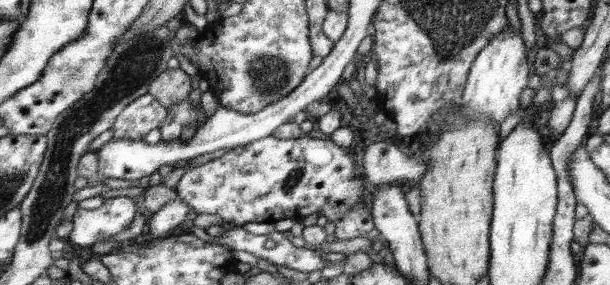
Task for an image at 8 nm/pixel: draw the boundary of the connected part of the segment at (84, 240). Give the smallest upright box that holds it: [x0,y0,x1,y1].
[69,196,141,246]

